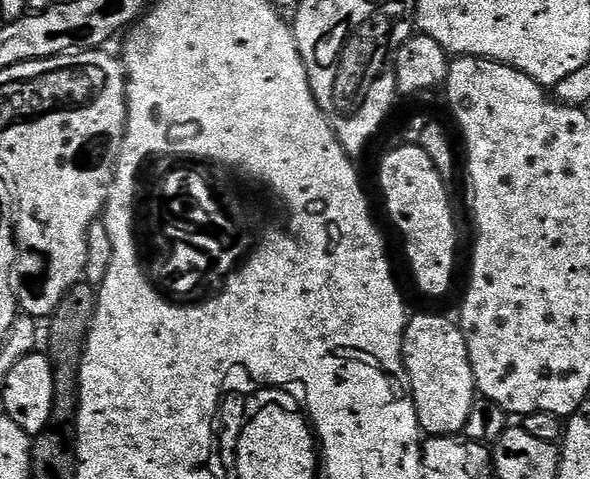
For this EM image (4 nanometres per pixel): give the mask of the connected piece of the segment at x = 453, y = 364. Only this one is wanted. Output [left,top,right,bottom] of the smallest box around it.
[402,313,476,437]

